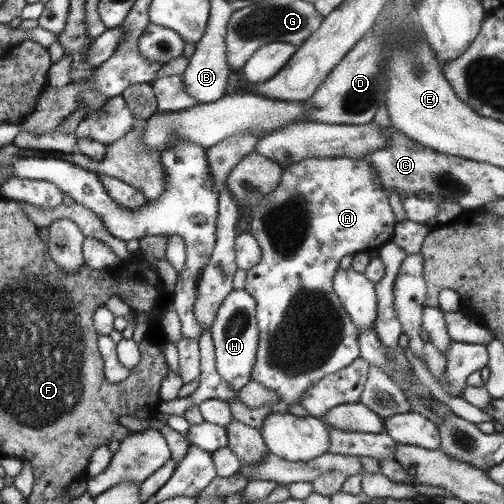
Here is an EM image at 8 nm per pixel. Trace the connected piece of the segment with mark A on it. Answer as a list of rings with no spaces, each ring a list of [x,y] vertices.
[[[345,157],[303,158],[287,165],[282,169],[282,179],[275,190],[261,197],[250,212],[242,214],[247,218],[246,232],[255,238],[261,253],[259,262],[245,271],[244,282],[247,294],[255,300],[258,328],[251,381],[275,393],[276,402],[253,410],[238,405],[237,400],[228,402],[228,406],[233,420],[259,432],[267,415],[287,414],[287,407],[298,404],[305,390],[358,358],[358,330],[333,292],[333,275],[342,256],[377,249],[389,241],[397,221],[373,167],[363,160]]]

